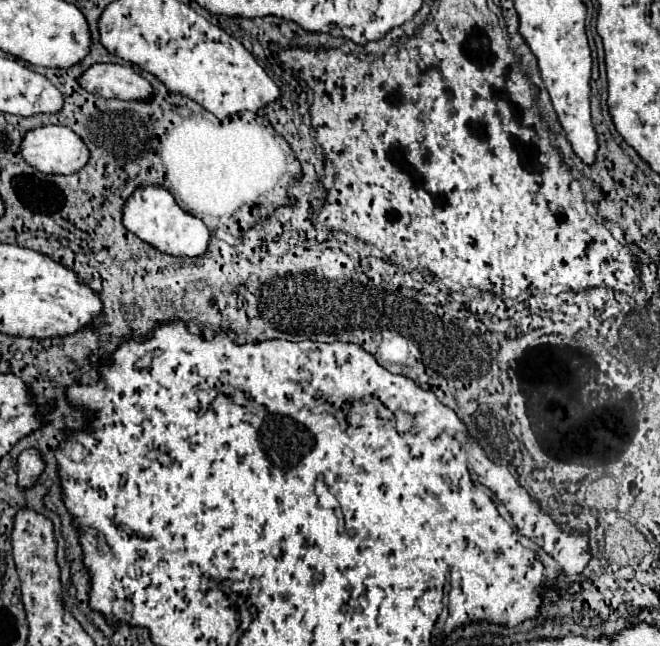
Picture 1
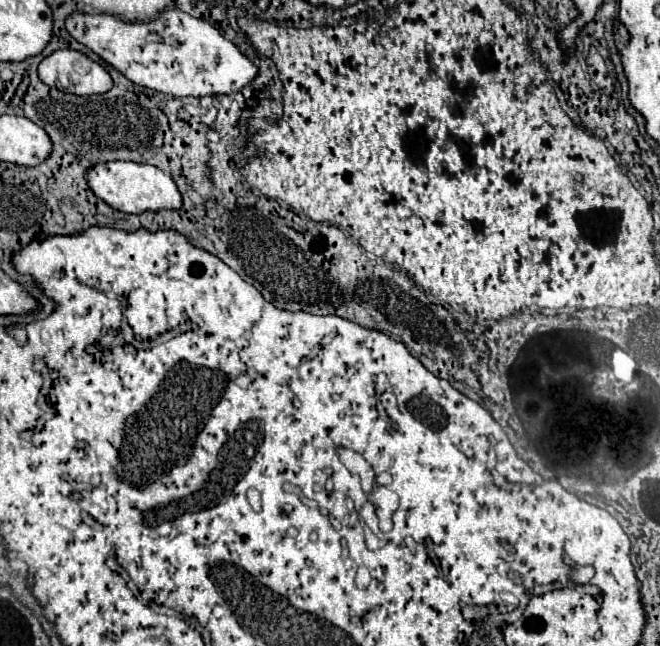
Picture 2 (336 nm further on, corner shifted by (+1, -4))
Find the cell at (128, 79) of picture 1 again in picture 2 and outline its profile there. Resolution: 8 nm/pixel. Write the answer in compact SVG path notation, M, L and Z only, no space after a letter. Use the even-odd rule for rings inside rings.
M57 50L39 64L39 78L51 86L77 96L105 94L113 88L109 72L75 50Z

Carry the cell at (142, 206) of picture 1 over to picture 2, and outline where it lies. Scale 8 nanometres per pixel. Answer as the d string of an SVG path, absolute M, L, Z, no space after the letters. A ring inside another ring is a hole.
M105 162L97 164L87 172L87 184L97 198L107 202L111 208L123 214L143 214L143 212L159 212L159 210L179 210L181 192L171 176L151 164L135 164L135 162Z

